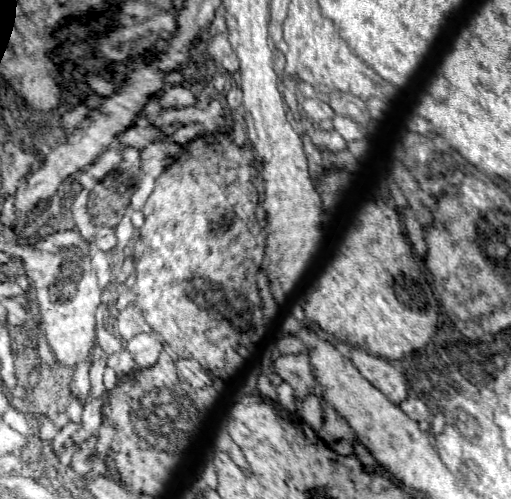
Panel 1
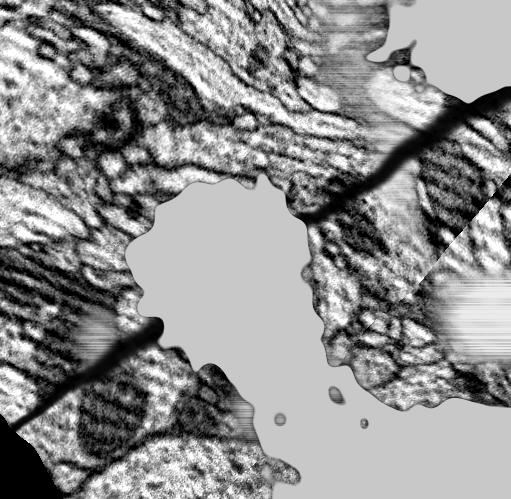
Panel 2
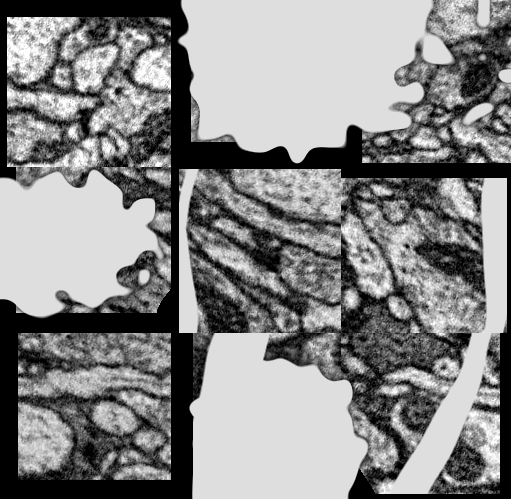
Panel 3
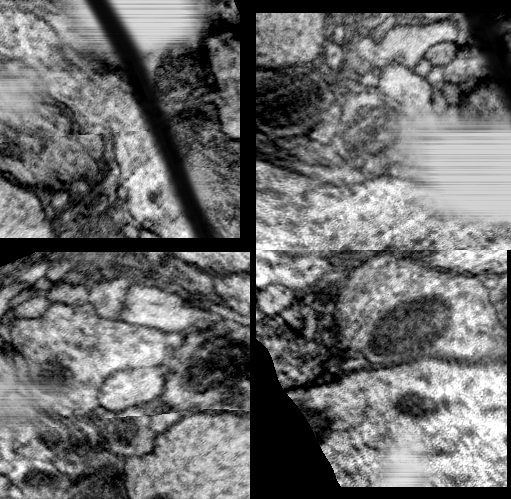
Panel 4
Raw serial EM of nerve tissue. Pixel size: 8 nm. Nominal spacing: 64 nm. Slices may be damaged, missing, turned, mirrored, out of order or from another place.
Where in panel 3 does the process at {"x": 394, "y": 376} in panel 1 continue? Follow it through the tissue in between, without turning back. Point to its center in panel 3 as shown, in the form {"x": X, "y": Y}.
{"x": 90, "y": 67}

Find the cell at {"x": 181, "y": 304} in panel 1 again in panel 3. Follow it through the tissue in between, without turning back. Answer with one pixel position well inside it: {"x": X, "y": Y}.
{"x": 462, "y": 291}

